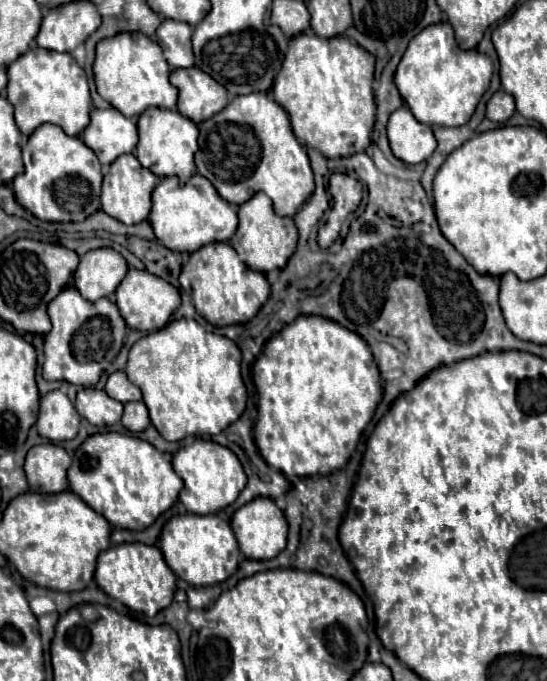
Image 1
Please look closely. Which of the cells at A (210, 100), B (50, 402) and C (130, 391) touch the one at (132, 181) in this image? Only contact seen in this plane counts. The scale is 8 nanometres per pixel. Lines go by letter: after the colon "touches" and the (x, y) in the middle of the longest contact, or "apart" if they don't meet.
A: apart
B: apart
C: apart

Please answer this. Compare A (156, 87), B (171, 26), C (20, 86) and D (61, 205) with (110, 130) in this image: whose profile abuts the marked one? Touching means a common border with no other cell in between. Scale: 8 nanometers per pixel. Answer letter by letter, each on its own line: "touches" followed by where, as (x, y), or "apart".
A: touches (122, 113)
B: apart
C: touches (87, 124)
D: touches (92, 150)

